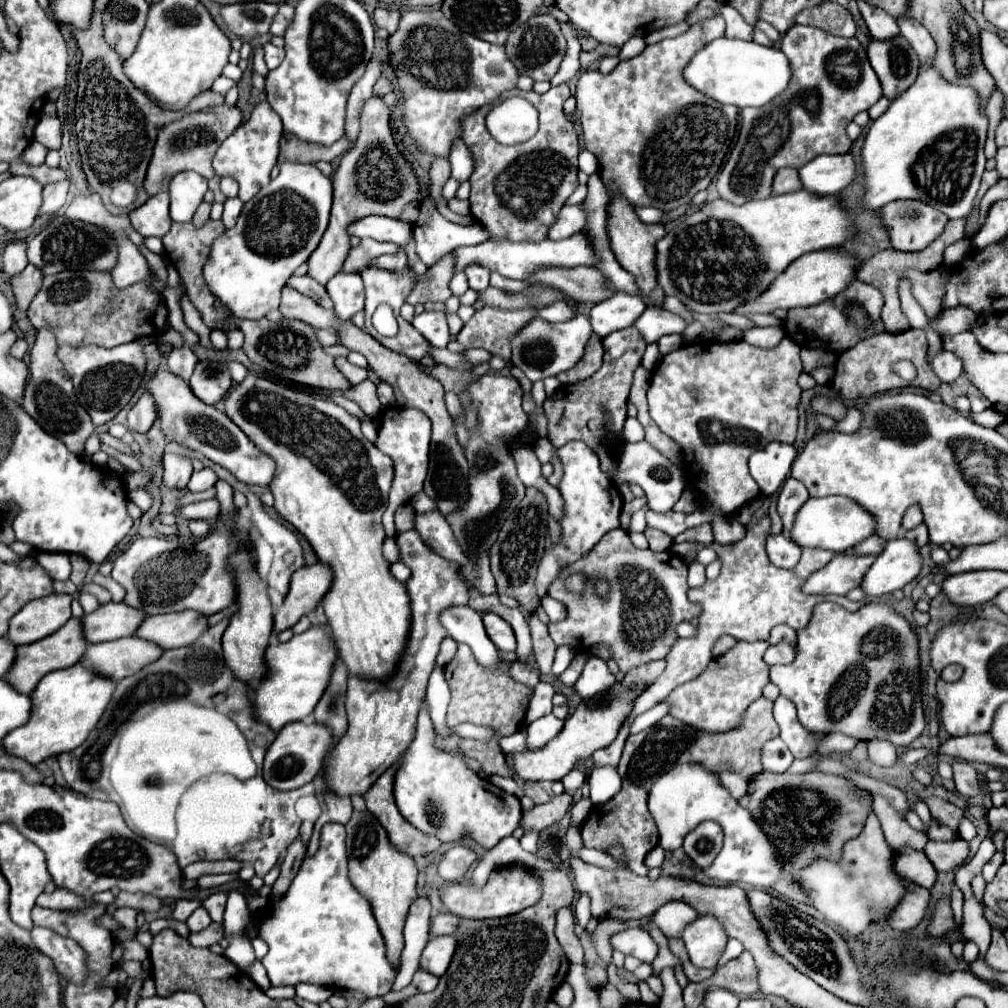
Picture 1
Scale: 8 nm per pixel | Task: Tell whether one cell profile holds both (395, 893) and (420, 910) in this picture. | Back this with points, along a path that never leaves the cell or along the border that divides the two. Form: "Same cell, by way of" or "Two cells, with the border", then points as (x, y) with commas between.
Two cells, with the border (397, 971), (400, 969), (401, 955), (404, 949), (404, 926), (406, 923), (406, 918), (408, 917), (411, 905), (418, 898)

